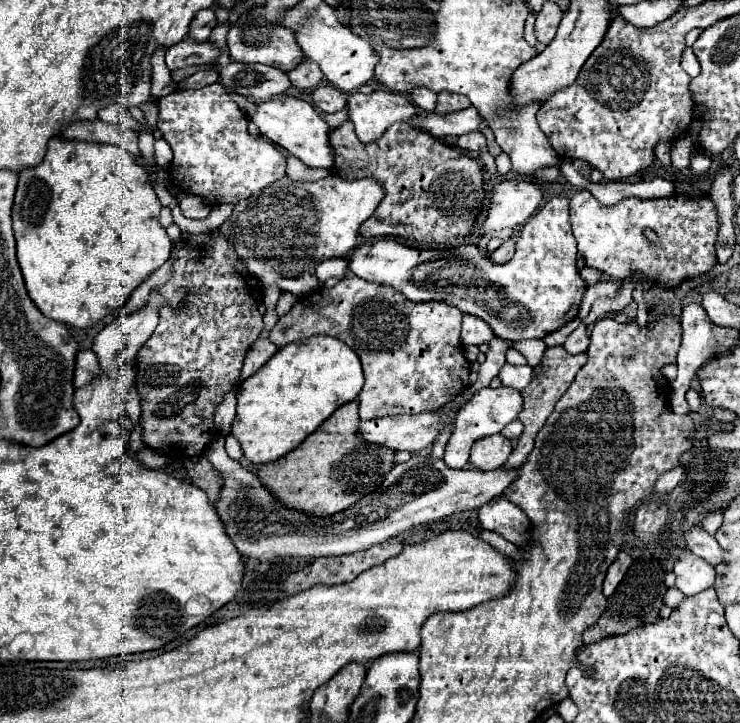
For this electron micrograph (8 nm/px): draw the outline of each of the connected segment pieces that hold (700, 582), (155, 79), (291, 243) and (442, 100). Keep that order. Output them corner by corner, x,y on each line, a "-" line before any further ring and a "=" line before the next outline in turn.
684,552
678,558
674,574
676,574
676,588
688,596
712,588
716,580
716,570
706,560
698,558
692,552
=
158,46
150,60
152,62
152,94
156,98
162,98
176,90
176,84
170,78
170,70
164,64
164,54
166,54
166,48
=
330,174
318,182
294,182
290,178
282,178
262,190
258,194
238,202
230,218
218,226
218,234
222,234
228,242
232,242
238,260
242,260
248,272
258,278
264,286
280,286
284,292
294,296
304,296
314,292
320,282
316,278
316,264
328,258
346,256
358,240
358,228
364,220
372,216
380,200
384,198
384,190
374,180
342,180
336,174
=
440,94
438,104
436,104
436,114
452,114
466,110
470,106
468,98
462,98
458,94

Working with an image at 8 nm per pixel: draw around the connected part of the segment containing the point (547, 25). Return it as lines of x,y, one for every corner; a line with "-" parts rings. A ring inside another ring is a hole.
546,2
542,6
542,10
538,12
538,16
536,16
536,24
534,24
536,40
542,42
542,44
548,44
554,38
562,16
564,14
562,14
562,10
558,8
556,2

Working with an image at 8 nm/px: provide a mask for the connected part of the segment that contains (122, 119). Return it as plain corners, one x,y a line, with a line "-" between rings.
112,104
112,106
106,106
106,108
100,108
98,110
98,118
102,122
112,122
112,124
120,124
128,130
136,130
138,128
138,122
128,114
128,108
122,106
122,104

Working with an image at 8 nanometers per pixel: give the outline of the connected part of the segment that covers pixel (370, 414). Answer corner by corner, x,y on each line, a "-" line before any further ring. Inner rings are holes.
346,274
346,278
334,288
320,288
314,296
300,298
288,314
284,314
276,326
270,330
270,340
284,348
290,342
304,340
308,336
332,336
350,346
364,368
364,388
358,396
360,418
374,420
382,416
396,414
418,414
426,410
436,410
438,406
454,400
470,384
470,362
464,356
464,346
460,342
462,312
444,302
422,302
414,304
404,294
390,290
388,286
370,284
356,274

